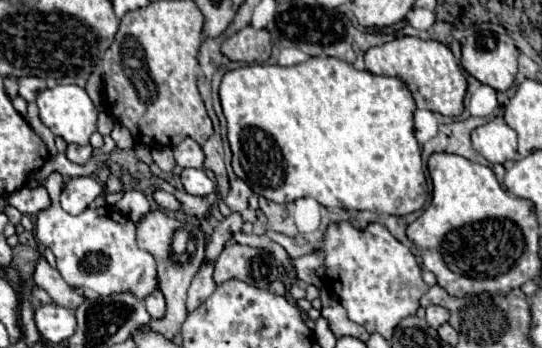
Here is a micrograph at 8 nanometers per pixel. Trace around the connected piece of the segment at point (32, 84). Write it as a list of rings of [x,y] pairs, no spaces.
[[[31,76],[19,78],[19,96],[25,98],[27,102],[33,102],[37,98],[37,94],[45,88],[47,88],[47,84],[43,78],[31,78]]]

